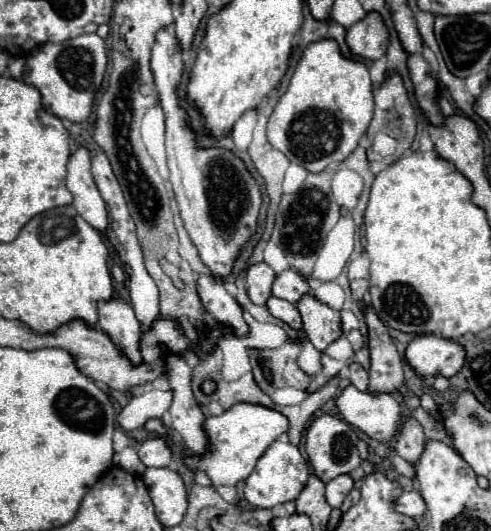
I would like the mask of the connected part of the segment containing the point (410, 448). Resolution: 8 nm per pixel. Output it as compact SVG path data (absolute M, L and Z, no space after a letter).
M410 415L402 421L402 427L396 435L396 441L394 441L394 449L400 457L404 457L408 463L414 463L422 449L424 449L424 443L426 443L426 437L424 437L424 431L422 431L422 425Z

